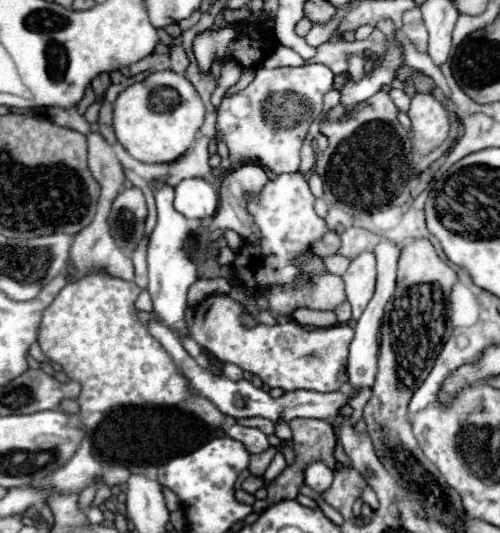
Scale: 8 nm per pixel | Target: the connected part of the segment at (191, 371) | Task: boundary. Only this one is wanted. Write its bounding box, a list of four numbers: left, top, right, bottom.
[149,319,357,423]

